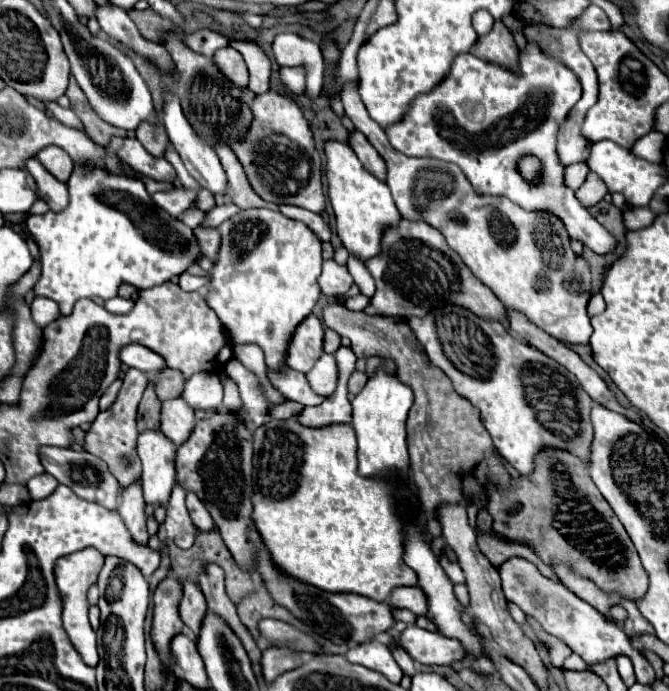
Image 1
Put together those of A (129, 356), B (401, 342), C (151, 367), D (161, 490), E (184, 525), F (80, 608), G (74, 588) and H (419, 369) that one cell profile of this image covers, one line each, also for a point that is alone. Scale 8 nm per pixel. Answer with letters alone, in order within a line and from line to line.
A C
B H
D
E
F G

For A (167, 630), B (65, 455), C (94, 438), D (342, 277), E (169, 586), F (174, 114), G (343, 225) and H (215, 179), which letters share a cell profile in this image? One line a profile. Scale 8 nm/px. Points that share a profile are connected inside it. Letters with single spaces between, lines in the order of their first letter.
A E
B
C
D
F H
G

